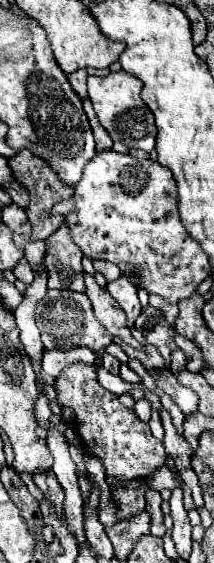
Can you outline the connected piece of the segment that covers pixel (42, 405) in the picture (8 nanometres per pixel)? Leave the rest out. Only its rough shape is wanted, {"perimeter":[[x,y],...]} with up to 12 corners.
{"perimeter":[[38,376],[40,398],[36,402],[36,420],[48,424],[52,416],[48,398],[42,390],[44,382]]}

